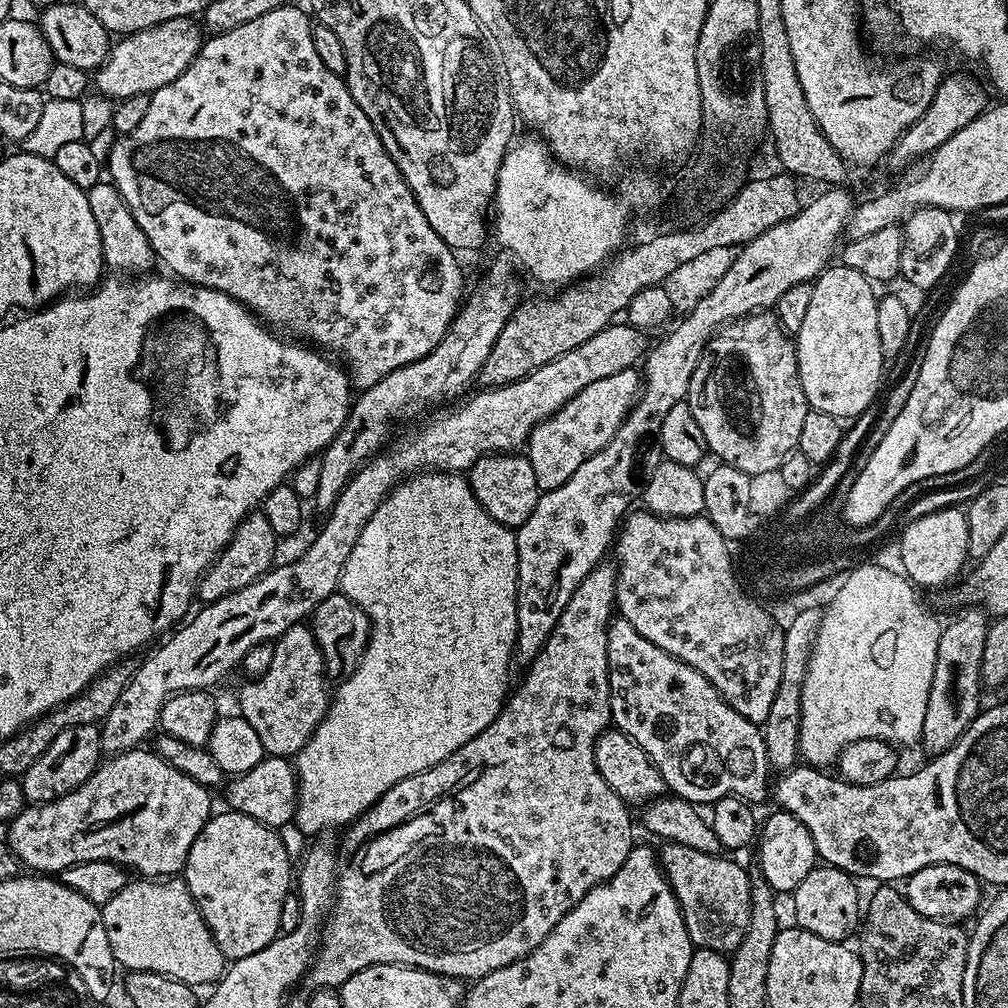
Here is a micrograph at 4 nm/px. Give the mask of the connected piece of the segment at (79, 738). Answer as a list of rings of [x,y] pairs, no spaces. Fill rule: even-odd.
[[[87,724],[62,730],[62,734],[58,734],[50,746],[46,746],[38,762],[34,762],[34,766],[30,766],[30,770],[19,777],[25,801],[33,805],[62,798],[62,794],[70,794],[70,790],[82,786],[82,782],[86,782],[86,778],[90,778],[90,774],[94,774],[101,763],[100,729],[97,725]]]

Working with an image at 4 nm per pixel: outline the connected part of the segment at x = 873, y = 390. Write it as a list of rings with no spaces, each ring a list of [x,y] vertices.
[[[843,262],[825,268],[812,284],[814,295],[810,297],[806,319],[794,333],[794,343],[802,390],[813,412],[855,418],[861,416],[880,394],[886,380],[886,357],[882,350],[882,338],[878,338],[878,292],[872,288],[875,288],[873,281],[858,274],[858,270],[850,270]]]

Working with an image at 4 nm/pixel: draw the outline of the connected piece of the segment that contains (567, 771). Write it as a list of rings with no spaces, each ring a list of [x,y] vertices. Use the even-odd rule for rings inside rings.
[[[601,562],[596,565],[594,570],[590,570],[590,574],[586,574],[586,578],[582,578],[578,590],[574,590],[570,602],[566,602],[566,610],[562,610],[562,618],[558,618],[558,622],[554,626],[554,630],[550,634],[546,646],[536,655],[535,660],[532,661],[530,667],[527,669],[527,672],[529,671],[528,677],[521,682],[520,689],[518,689],[517,692],[515,689],[515,691],[509,695],[504,709],[500,711],[496,721],[490,726],[486,726],[486,730],[482,730],[482,734],[470,738],[470,742],[466,742],[466,746],[454,750],[454,754],[450,754],[450,758],[446,758],[442,762],[430,766],[430,770],[422,770],[418,774],[414,774],[410,778],[402,778],[402,782],[390,786],[390,790],[383,792],[376,800],[376,803],[373,804],[367,812],[356,817],[351,824],[347,825],[345,832],[348,833],[345,834],[344,841],[341,842],[340,848],[338,844],[338,867],[336,870],[334,903],[327,920],[324,921],[324,926],[320,933],[318,951],[315,953],[314,959],[310,965],[310,971],[306,976],[307,983],[312,983],[311,987],[313,989],[339,989],[340,985],[347,982],[354,974],[358,974],[370,966],[378,966],[379,964],[401,964],[407,968],[421,968],[427,972],[437,972],[443,976],[455,976],[464,982],[475,982],[479,980],[480,977],[490,974],[502,966],[510,966],[510,962],[518,962],[526,954],[530,954],[535,948],[542,946],[546,934],[550,934],[550,930],[554,930],[554,926],[558,926],[558,922],[562,922],[562,918],[569,910],[574,906],[578,906],[578,902],[582,902],[582,898],[591,888],[598,886],[602,882],[606,882],[620,869],[622,862],[626,862],[626,858],[634,846],[634,840],[632,840],[632,816],[628,813],[631,811],[629,805],[624,803],[621,796],[614,794],[614,790],[610,790],[610,786],[606,786],[606,778],[602,778],[602,774],[598,772],[598,766],[596,765],[596,739],[604,732],[609,731],[610,725],[612,724],[612,699],[610,698],[610,682],[608,681],[606,634],[608,633],[608,623],[614,619],[615,602],[616,565],[612,562]]]

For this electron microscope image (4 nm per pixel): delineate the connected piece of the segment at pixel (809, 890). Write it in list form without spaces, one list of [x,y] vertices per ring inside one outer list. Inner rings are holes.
[[[817,866],[802,878],[795,892],[791,893],[792,908],[796,911],[795,923],[801,928],[818,934],[818,938],[847,941],[852,931],[857,931],[862,920],[862,896],[856,889],[857,881],[840,868]]]

